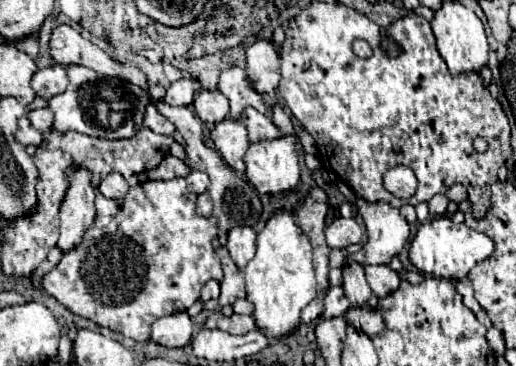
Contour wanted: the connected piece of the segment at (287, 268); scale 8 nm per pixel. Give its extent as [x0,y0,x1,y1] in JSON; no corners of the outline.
[243,210,317,338]

